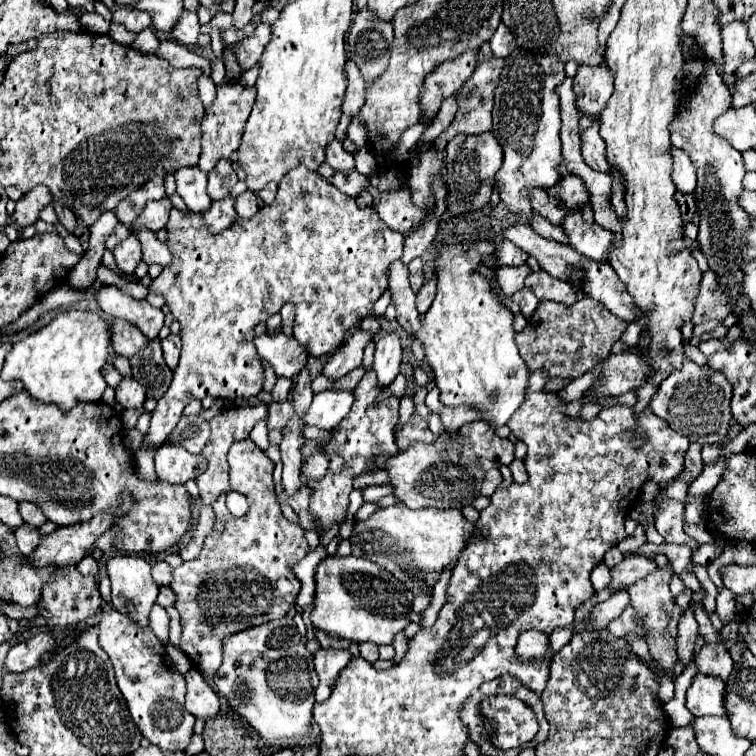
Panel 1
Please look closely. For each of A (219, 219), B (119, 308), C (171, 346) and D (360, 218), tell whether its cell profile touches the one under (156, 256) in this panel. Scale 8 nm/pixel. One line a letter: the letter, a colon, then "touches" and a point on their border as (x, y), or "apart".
A: apart
B: apart
C: apart
D: touches (170, 252)

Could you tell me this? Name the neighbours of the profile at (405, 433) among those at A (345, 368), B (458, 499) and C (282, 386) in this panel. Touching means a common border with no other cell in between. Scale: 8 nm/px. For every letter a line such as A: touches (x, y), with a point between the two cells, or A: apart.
A: apart
B: touches (422, 442)
C: apart

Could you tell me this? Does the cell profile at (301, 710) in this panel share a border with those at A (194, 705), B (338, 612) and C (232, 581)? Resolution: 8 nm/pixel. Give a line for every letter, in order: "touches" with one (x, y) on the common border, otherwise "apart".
A: touches (215, 689)
B: apart
C: touches (236, 633)

